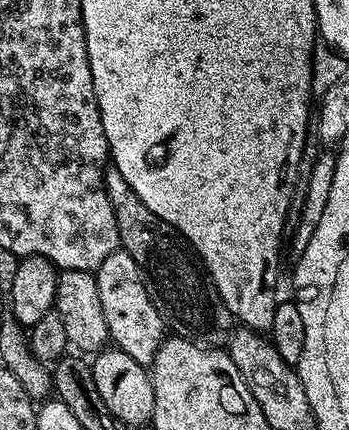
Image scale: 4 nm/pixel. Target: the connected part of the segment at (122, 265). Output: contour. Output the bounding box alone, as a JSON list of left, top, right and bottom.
[93,251,169,366]

